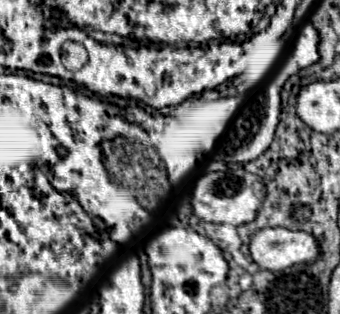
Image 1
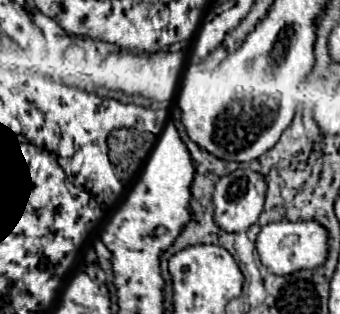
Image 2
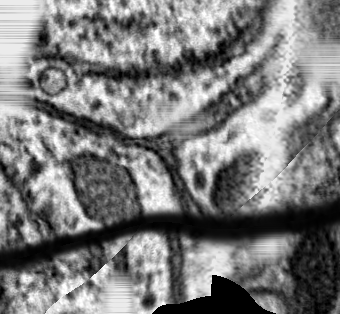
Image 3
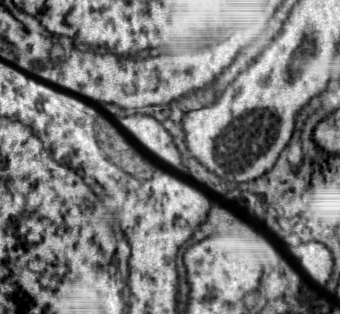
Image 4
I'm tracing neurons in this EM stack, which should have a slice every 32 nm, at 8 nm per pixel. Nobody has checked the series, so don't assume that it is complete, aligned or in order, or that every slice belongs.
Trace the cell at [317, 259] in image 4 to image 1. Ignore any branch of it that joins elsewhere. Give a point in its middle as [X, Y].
[277, 248]

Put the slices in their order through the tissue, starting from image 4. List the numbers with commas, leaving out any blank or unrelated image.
4, 2, 3, 1

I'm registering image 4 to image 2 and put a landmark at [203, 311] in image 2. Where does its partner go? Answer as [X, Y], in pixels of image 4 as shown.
[216, 302]

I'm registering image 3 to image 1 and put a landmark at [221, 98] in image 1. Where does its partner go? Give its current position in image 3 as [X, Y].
[200, 130]

